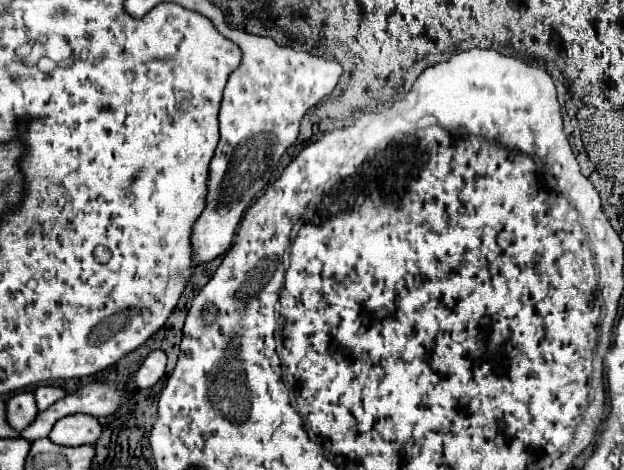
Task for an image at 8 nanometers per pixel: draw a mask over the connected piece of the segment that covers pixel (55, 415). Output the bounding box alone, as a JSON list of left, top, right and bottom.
[21,382,127,440]

